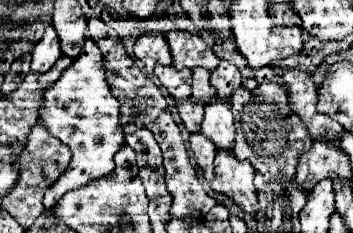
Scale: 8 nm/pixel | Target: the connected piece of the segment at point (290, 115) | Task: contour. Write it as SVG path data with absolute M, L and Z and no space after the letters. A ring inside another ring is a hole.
M269 83L269 87L257 91L237 89L237 93L233 95L231 111L237 129L237 139L233 147L235 159L247 159L253 165L253 169L265 177L267 183L277 183L281 181L281 177L287 181L293 179L299 155L311 149L311 141L309 133L305 133L305 127L301 125L301 119L291 111L285 85Z

